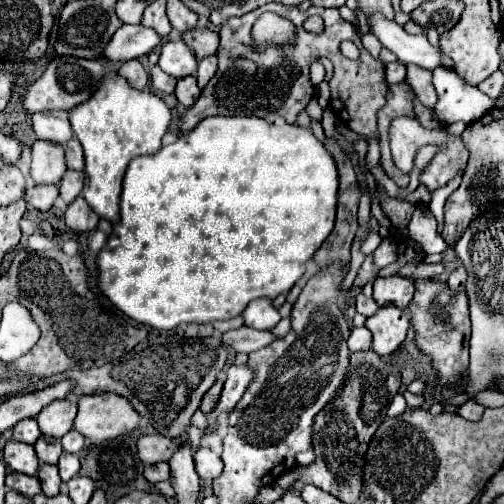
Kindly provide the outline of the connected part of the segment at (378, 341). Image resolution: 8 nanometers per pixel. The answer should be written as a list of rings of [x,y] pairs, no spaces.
[[[384,306],[366,320],[366,328],[372,332],[372,350],[380,356],[394,354],[406,338],[410,320],[408,314],[396,306]]]

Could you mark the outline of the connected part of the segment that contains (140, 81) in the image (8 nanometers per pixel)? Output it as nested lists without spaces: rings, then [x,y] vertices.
[[[130,60],[130,62],[124,62],[118,70],[118,74],[122,78],[126,78],[126,82],[132,86],[132,88],[138,88],[138,90],[144,90],[148,86],[148,74],[144,70],[144,66],[140,64],[140,60]]]

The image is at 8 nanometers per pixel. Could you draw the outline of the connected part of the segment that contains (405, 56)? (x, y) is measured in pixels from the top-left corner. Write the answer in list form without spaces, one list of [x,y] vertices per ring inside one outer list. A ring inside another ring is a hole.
[[[372,16],[370,32],[376,34],[382,46],[394,52],[402,64],[412,62],[426,70],[442,66],[442,54],[428,42],[426,34],[410,36],[400,24],[396,24],[394,20],[384,20],[384,16]]]

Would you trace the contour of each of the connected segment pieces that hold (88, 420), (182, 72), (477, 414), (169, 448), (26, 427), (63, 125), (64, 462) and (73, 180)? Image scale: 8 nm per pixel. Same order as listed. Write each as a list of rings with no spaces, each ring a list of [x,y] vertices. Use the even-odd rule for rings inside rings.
[[[84,394],[78,398],[78,416],[74,428],[90,438],[92,444],[112,440],[128,434],[140,426],[140,414],[134,410],[128,398],[108,394]]]
[[[178,40],[178,42],[166,42],[162,46],[158,66],[174,78],[184,78],[196,72],[198,62],[196,62],[194,52],[182,40]]]
[[[466,402],[466,404],[462,404],[460,408],[458,408],[458,414],[462,416],[462,418],[466,418],[466,420],[470,420],[470,422],[478,422],[480,418],[482,418],[482,414],[484,414],[484,406],[480,406],[480,404],[476,404],[476,402]]]
[[[148,434],[140,436],[138,440],[138,458],[144,464],[158,464],[158,462],[168,462],[172,454],[180,448],[180,440],[172,440],[162,434]]]
[[[28,418],[28,420],[22,420],[20,424],[16,424],[14,428],[14,440],[18,442],[26,442],[26,444],[34,444],[40,436],[40,428],[38,428],[38,422],[34,418]]]
[[[56,110],[56,116],[46,114],[46,112],[36,112],[32,114],[32,124],[38,140],[48,140],[56,144],[66,144],[74,132],[68,120],[68,112]]]
[[[62,452],[60,456],[60,462],[58,462],[58,468],[60,468],[60,476],[64,482],[68,482],[72,476],[78,474],[80,470],[80,462],[78,462],[78,456],[76,454],[70,454],[70,452]]]
[[[68,170],[60,182],[60,198],[66,204],[72,204],[80,196],[82,186],[84,186],[84,172]]]

